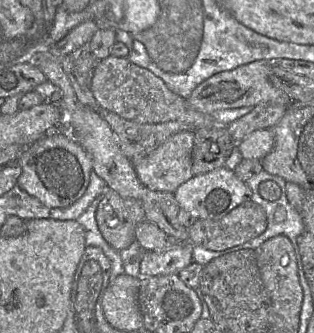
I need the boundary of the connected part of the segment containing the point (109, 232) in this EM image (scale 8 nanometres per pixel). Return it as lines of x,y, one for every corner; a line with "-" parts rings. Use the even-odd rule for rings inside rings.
108,186
96,210
97,226
106,242
121,251
135,239
136,226
146,220
140,200
120,196

